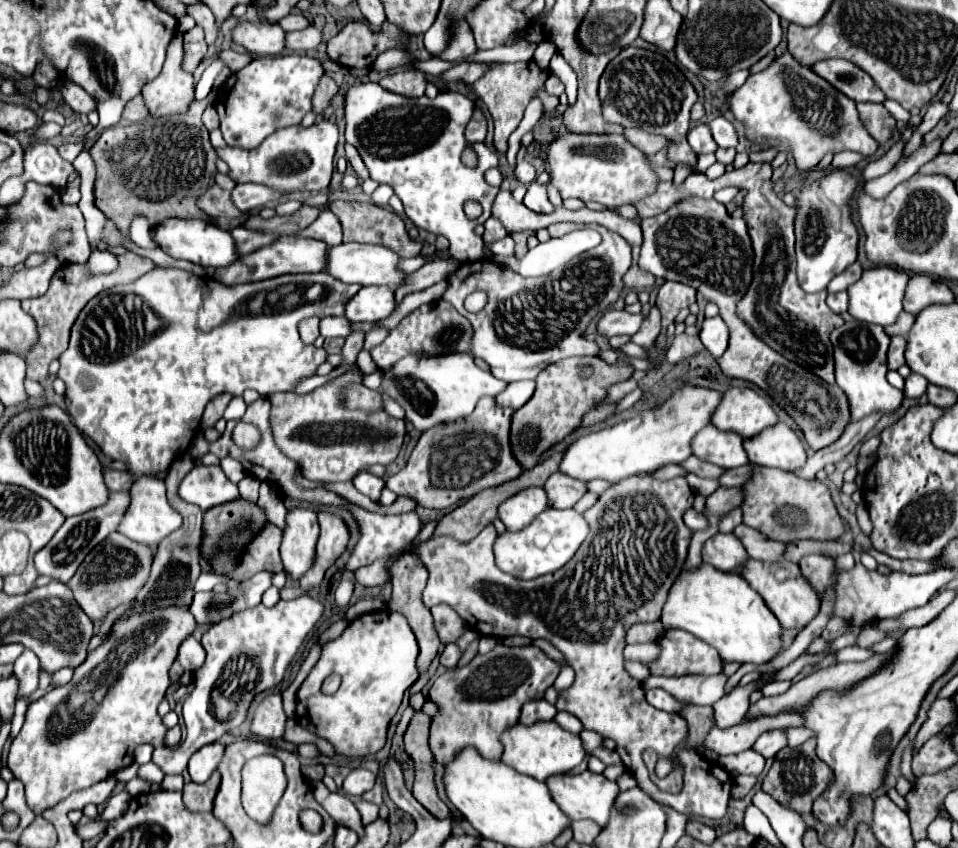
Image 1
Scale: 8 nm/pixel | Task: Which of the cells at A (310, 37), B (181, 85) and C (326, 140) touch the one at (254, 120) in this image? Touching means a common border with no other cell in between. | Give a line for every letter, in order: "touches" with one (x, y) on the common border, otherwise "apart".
A: touches (296, 52)
B: apart
C: touches (263, 140)

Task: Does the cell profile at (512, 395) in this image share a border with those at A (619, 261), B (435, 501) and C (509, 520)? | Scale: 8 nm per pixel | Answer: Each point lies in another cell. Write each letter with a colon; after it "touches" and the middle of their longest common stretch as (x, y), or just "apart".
A: touches (520, 380)
B: touches (502, 405)
C: apart

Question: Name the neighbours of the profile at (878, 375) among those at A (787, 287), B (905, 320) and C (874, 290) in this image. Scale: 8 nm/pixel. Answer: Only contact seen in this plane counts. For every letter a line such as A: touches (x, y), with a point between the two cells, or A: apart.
A: touches (832, 351)
B: touches (885, 332)
C: touches (869, 322)

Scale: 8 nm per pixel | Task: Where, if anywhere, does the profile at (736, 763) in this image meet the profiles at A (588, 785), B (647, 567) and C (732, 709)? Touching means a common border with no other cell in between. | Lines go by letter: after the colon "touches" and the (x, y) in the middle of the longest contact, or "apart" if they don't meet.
A: apart
B: touches (723, 767)
C: apart

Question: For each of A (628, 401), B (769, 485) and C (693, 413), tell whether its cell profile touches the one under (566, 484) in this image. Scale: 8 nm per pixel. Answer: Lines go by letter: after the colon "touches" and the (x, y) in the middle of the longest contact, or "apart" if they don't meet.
A: apart
B: apart
C: touches (572, 477)

